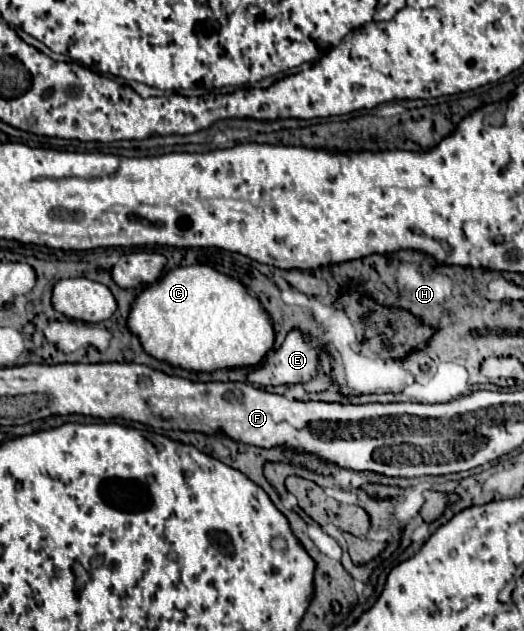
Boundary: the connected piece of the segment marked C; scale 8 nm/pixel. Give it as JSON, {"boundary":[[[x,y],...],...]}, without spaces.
{"boundary":[[[206,264],[172,268],[164,272],[158,282],[142,288],[130,304],[126,328],[140,340],[146,354],[188,372],[258,366],[258,362],[262,362],[262,358],[266,358],[266,354],[274,348],[276,340],[270,316],[262,310],[262,306],[258,306],[258,298],[254,298],[254,294],[246,294],[246,286],[242,286],[242,282],[234,282],[234,278],[226,278],[226,274],[218,274],[218,270]]]}

